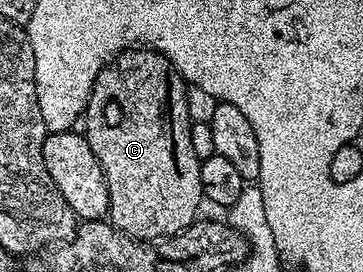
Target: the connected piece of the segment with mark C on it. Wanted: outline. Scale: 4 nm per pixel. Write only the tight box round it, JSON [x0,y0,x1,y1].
[82,46,205,242]

